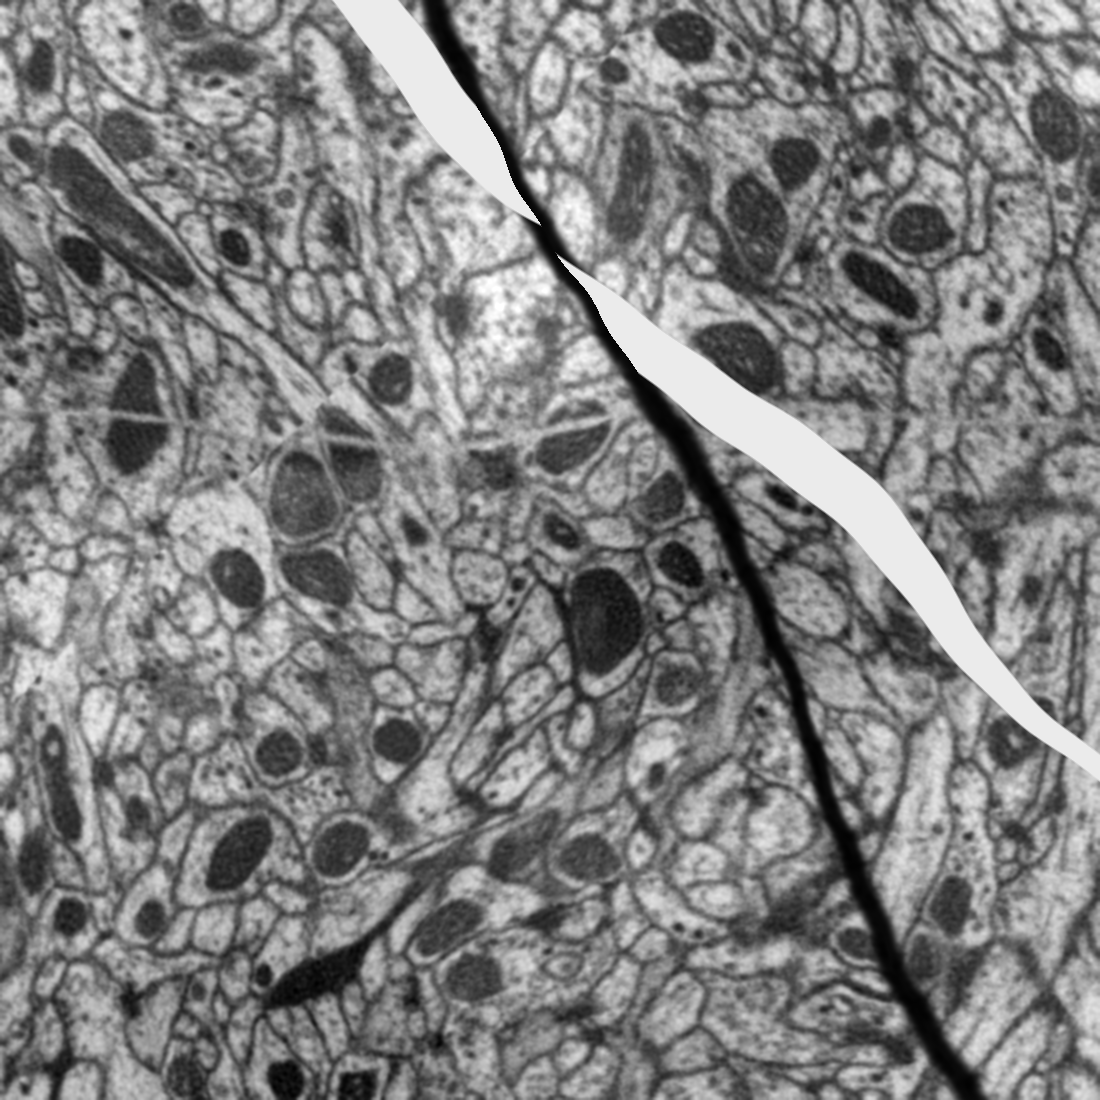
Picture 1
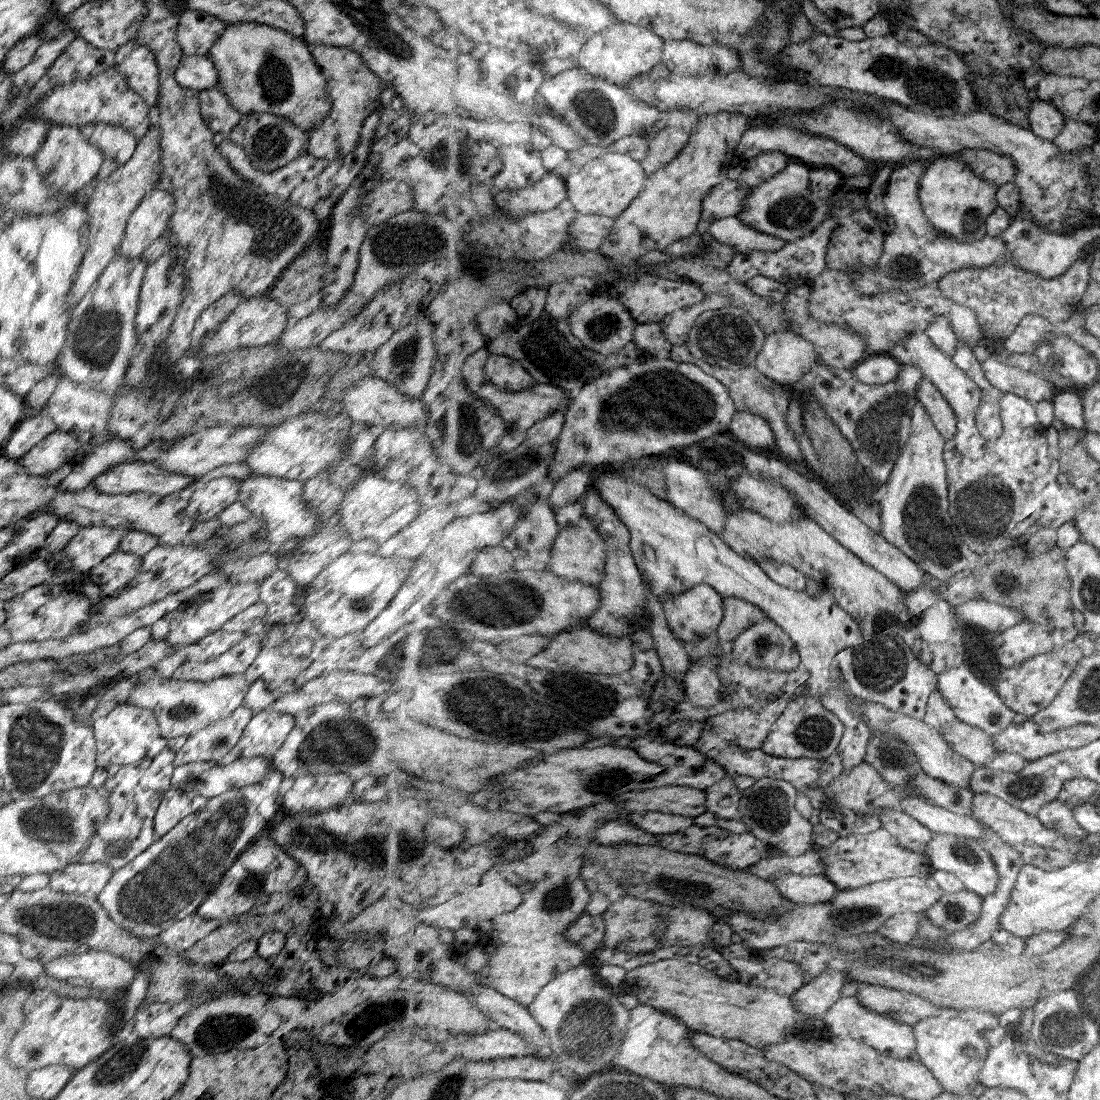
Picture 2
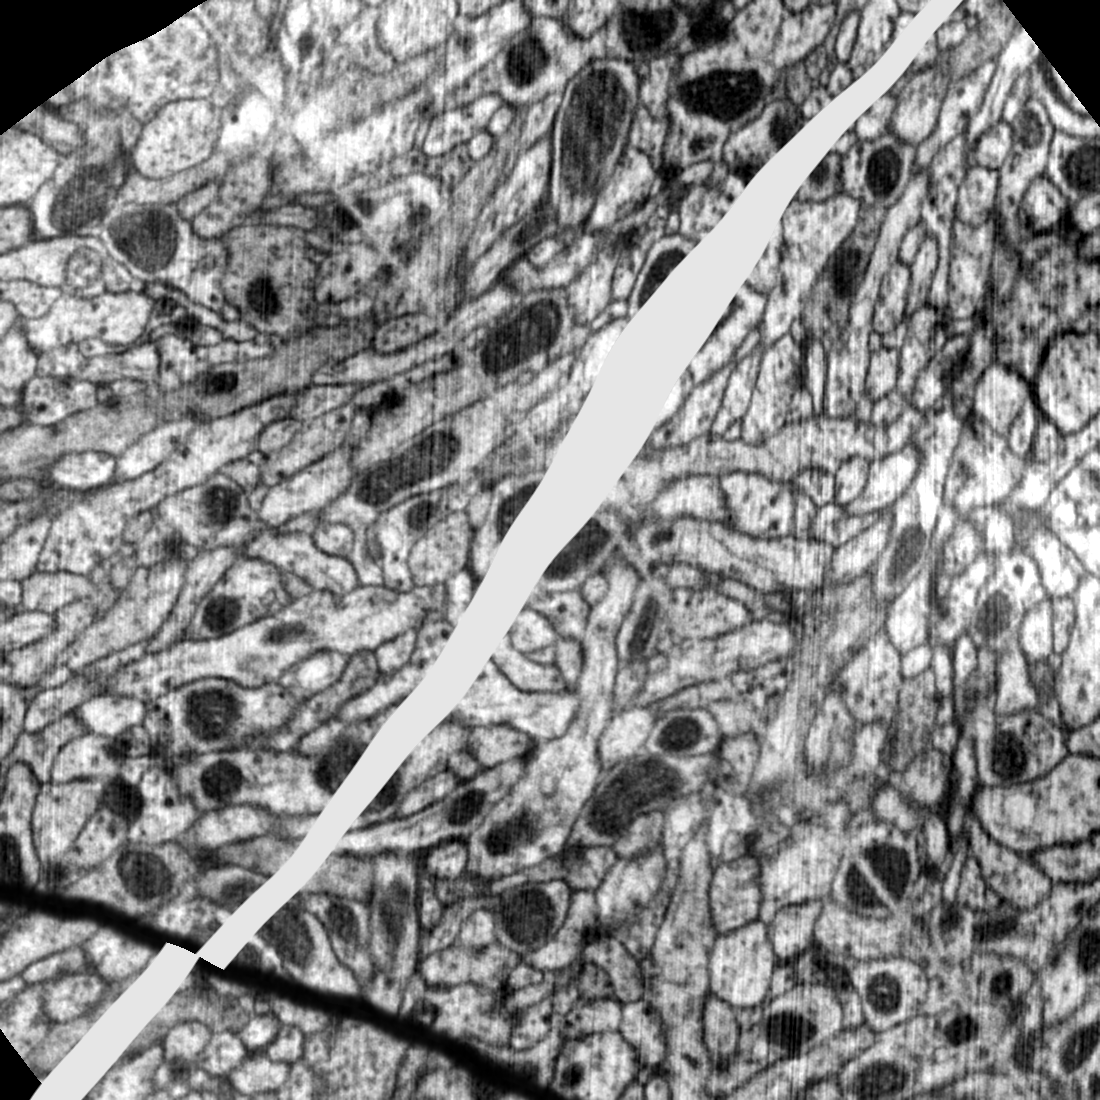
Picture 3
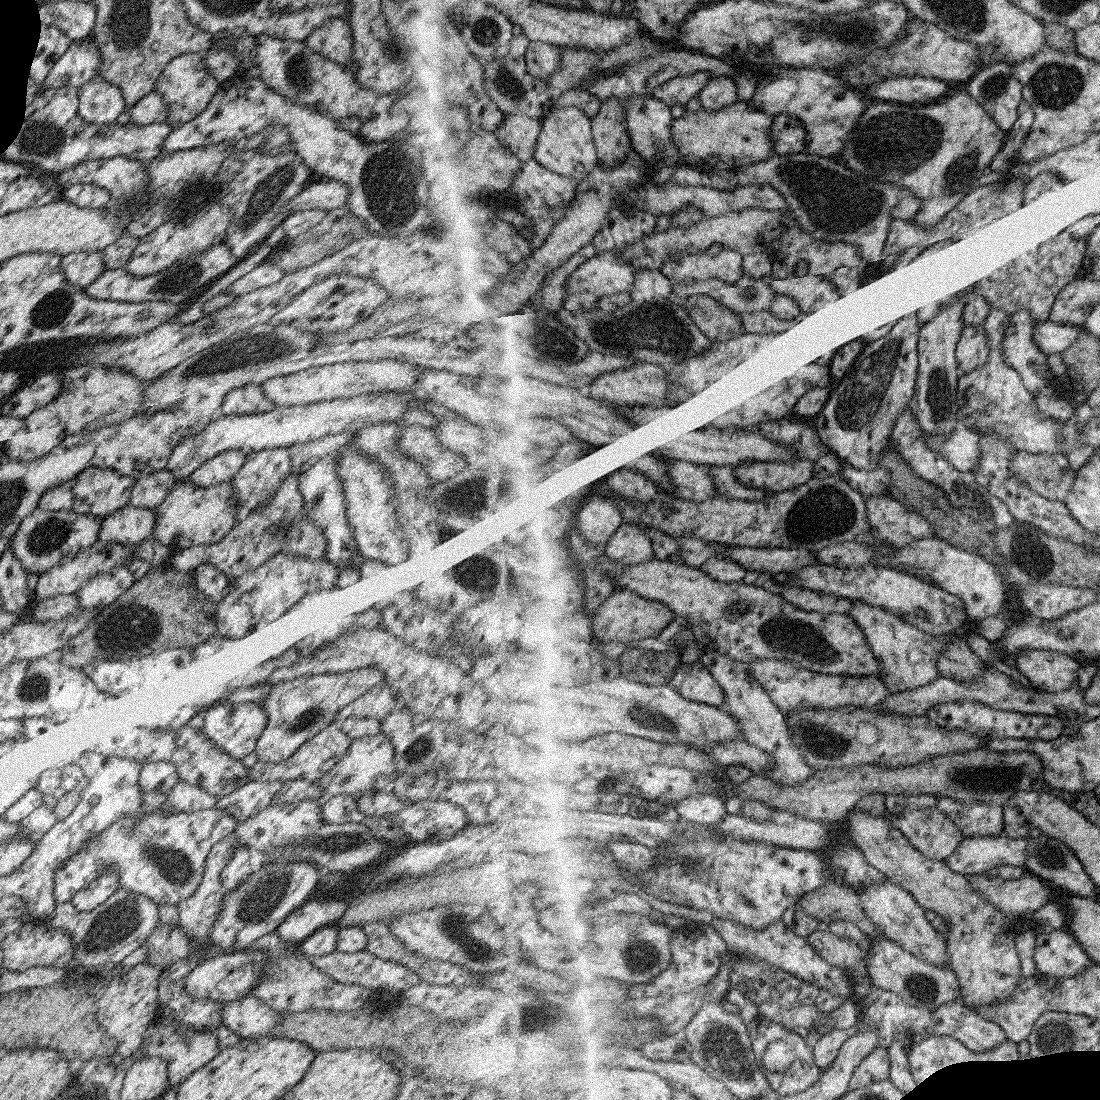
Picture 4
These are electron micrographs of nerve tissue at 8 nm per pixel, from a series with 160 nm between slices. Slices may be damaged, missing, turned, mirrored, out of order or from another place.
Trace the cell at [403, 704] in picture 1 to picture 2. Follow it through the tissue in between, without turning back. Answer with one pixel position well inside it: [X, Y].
[704, 688]

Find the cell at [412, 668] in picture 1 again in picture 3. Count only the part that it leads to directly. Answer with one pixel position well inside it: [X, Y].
[391, 656]

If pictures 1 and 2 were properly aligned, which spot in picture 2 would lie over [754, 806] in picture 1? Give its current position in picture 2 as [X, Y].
[851, 279]

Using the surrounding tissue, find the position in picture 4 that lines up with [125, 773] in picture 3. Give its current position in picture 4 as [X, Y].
[1003, 629]

